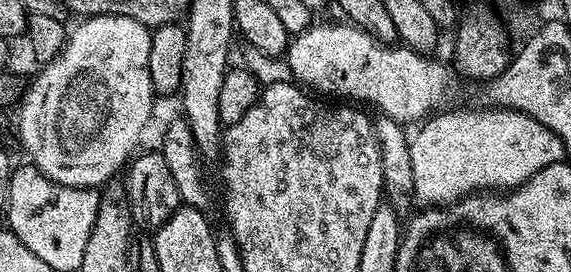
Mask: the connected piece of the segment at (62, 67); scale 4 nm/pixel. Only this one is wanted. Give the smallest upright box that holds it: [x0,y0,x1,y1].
[17,16,155,189]

